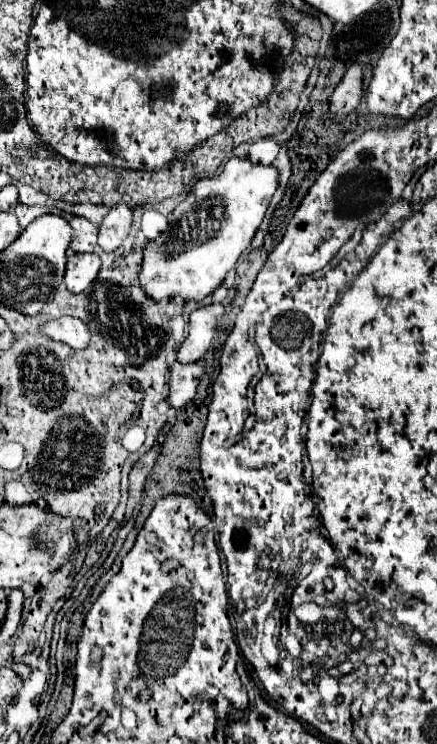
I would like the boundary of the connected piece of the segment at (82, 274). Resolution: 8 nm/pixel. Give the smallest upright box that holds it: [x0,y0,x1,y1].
[65,253,101,293]

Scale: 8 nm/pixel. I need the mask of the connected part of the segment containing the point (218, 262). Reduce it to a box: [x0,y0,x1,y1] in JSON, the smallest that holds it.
[139,157,279,301]

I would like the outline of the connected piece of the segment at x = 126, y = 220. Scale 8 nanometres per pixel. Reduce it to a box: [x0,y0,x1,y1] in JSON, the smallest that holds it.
[97,205,131,251]

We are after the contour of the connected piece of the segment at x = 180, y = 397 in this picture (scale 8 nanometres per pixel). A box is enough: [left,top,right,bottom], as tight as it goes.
[167,363,203,409]

